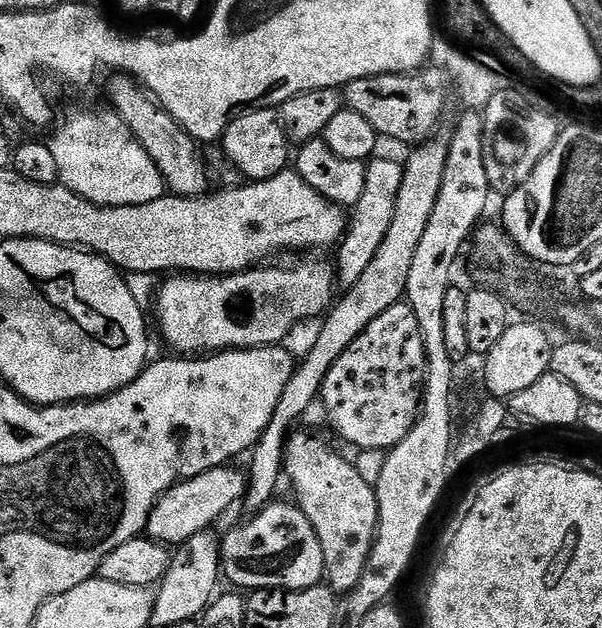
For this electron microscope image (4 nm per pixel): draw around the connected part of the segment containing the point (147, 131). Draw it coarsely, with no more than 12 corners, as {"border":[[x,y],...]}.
{"border":[[127,74],[110,109],[157,164],[164,187],[202,198],[212,175],[200,143]]}

